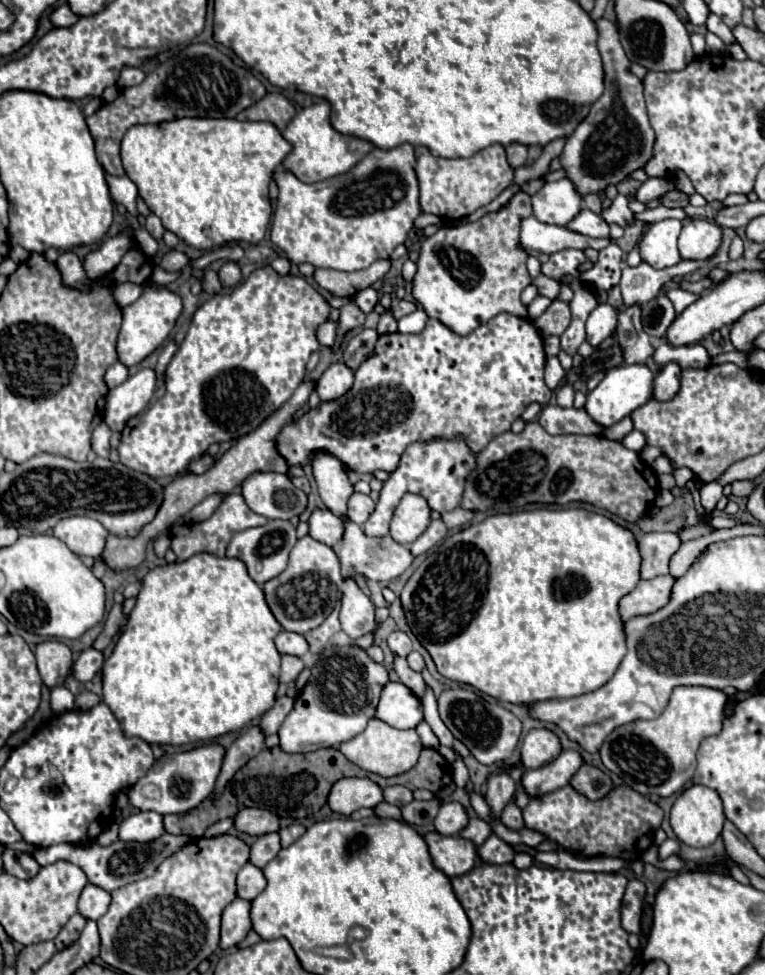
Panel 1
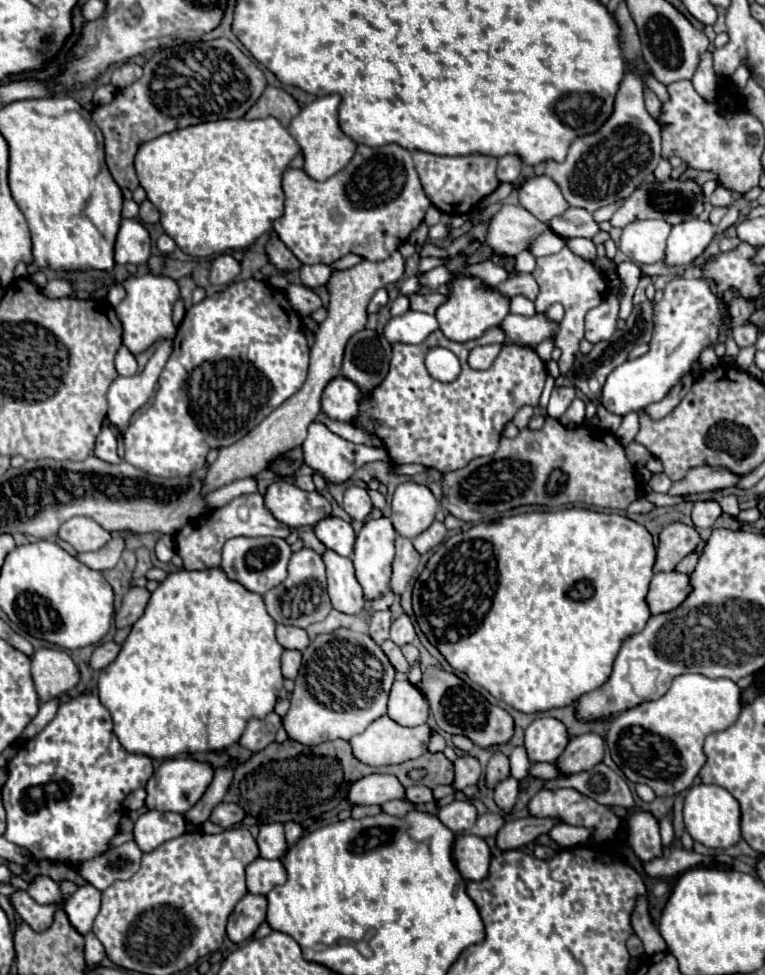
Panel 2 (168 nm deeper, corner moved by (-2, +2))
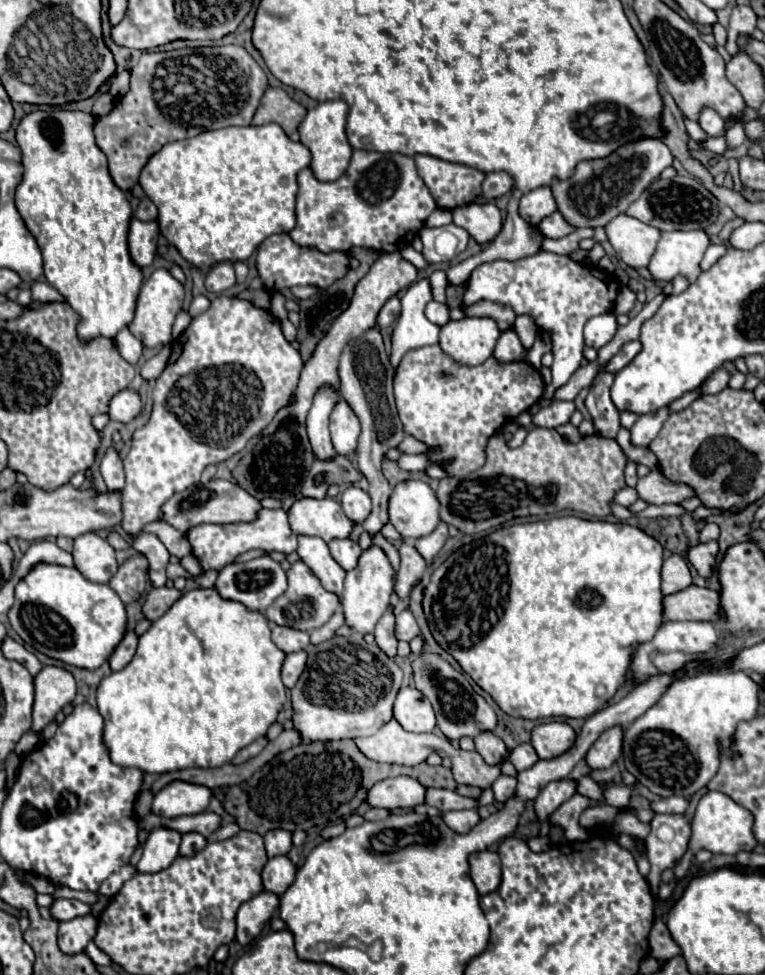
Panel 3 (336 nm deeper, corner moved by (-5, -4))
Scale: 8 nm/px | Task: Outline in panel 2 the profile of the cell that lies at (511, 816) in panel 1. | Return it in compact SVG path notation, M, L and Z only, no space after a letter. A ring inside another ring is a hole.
M508 777L494 787L494 801L502 811L508 813L514 807L516 799L518 799L518 781L514 777Z

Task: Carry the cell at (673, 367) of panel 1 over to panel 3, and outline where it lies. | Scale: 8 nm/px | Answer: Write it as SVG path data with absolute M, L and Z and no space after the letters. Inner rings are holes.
M665 407L665 409L657 409L653 415L645 415L645 417L639 417L637 423L633 425L633 431L631 431L631 441L633 445L641 445L641 447L647 447L653 437L657 437L657 433L661 431L663 423L667 421L671 409Z

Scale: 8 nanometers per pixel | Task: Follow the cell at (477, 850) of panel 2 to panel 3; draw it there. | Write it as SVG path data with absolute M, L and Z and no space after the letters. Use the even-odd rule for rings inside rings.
M477 851L469 855L469 875L479 891L479 895L491 893L501 883L501 861L495 851Z

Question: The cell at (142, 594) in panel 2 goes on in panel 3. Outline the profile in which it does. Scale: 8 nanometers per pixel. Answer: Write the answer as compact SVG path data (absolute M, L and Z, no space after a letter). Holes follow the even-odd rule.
M161 587L161 589L151 589L145 597L145 603L143 603L143 615L149 619L149 621L155 621L159 619L165 609L169 609L169 605L181 595L181 591L177 589L169 589L169 587Z

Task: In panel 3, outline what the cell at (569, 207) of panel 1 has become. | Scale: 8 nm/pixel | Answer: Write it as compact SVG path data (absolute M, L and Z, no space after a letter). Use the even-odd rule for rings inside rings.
M547 185L525 193L519 203L519 215L533 227L537 227L545 217L549 217L555 211L557 211L557 203L553 199L551 187Z

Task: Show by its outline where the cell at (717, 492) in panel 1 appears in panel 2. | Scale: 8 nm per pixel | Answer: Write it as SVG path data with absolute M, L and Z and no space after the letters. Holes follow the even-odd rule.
M698 501L694 503L694 509L692 509L692 521L696 527L712 527L714 521L722 515L722 509L716 501Z

